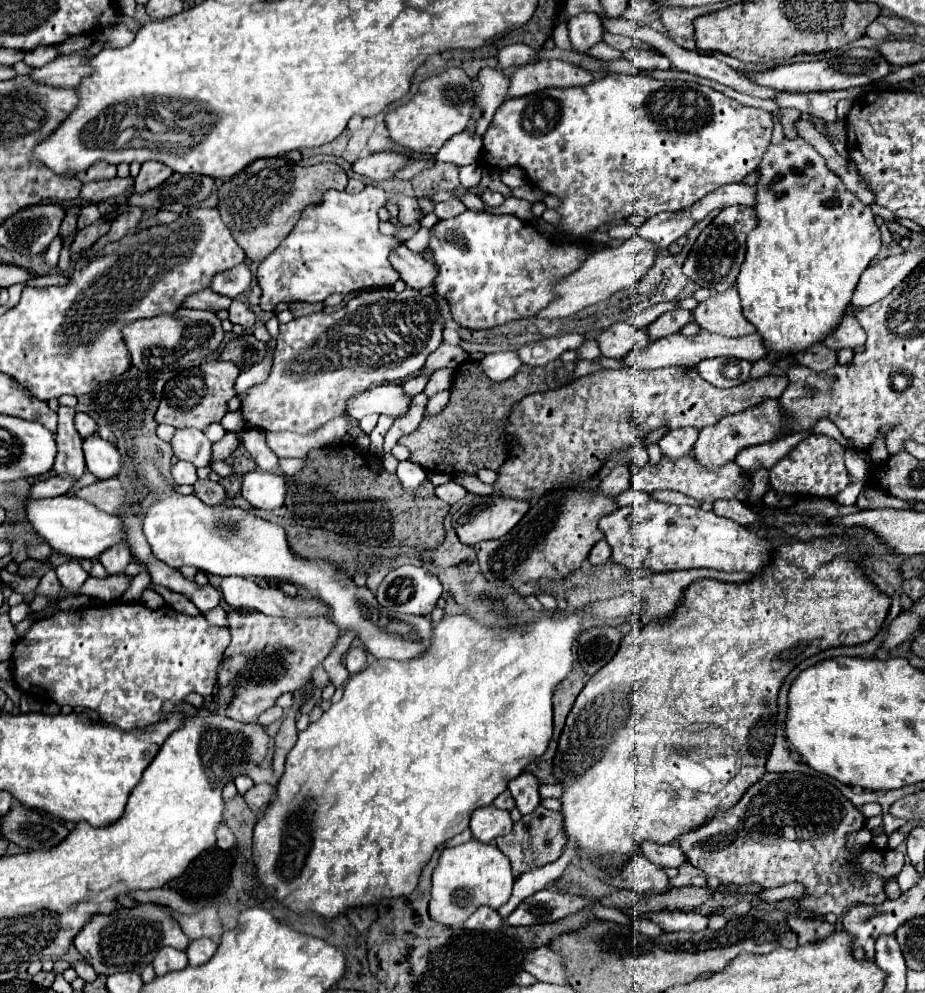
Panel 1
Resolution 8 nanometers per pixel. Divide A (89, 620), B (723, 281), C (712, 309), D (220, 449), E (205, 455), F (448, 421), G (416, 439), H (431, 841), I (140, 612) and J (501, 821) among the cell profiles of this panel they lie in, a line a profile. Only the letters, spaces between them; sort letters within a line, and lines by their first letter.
A I
B
C
D
E
F G
H
J

